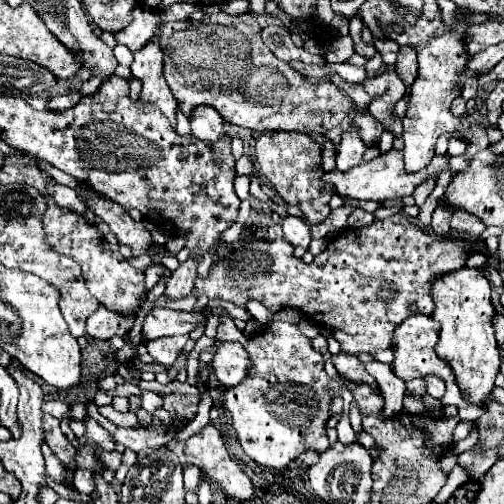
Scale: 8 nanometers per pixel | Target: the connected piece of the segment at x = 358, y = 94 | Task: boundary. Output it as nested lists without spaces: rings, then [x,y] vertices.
[[[334,75],[333,77],[331,77],[331,82],[334,83],[338,88],[344,90],[353,99],[359,111],[359,115],[369,113],[369,105],[371,103],[371,99],[364,90],[363,84],[345,82],[338,75]]]

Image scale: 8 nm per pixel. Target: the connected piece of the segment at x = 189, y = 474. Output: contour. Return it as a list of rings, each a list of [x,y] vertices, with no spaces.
[[[185,465],[183,479],[185,479],[185,489],[197,493],[197,485],[201,483],[201,469],[195,465]]]

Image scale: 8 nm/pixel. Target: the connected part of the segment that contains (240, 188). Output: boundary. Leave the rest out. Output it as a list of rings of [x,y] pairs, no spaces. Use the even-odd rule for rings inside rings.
[[[241,175],[235,179],[235,193],[241,201],[249,199],[249,175]]]

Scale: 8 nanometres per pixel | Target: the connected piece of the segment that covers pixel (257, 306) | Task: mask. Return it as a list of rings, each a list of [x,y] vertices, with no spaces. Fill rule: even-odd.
[[[249,301],[247,303],[247,311],[253,315],[253,319],[257,319],[261,325],[269,325],[269,321],[273,321],[273,313],[269,313],[259,301]]]

